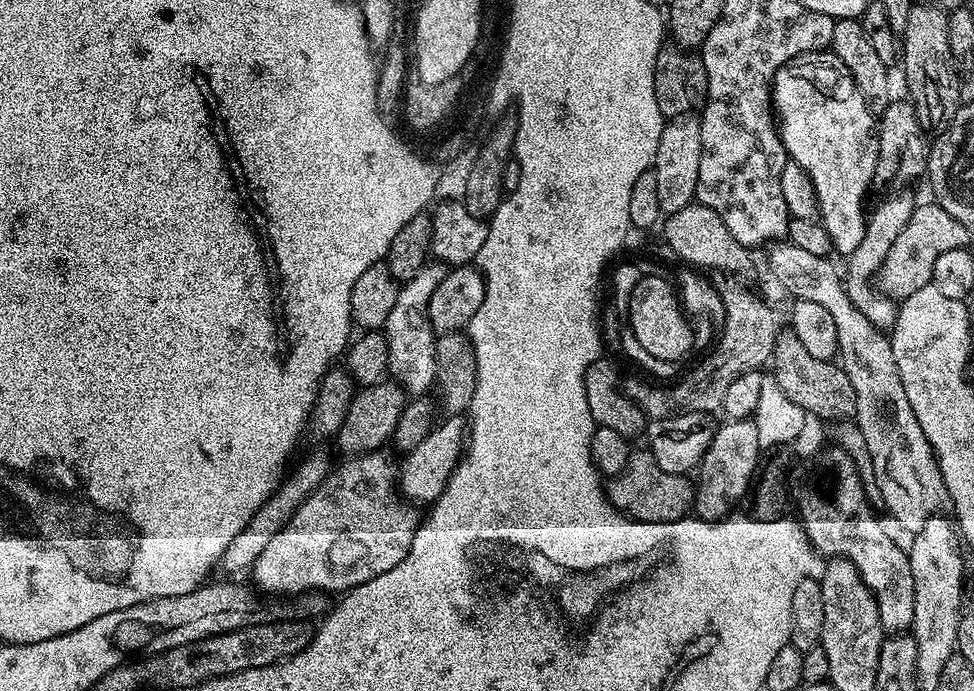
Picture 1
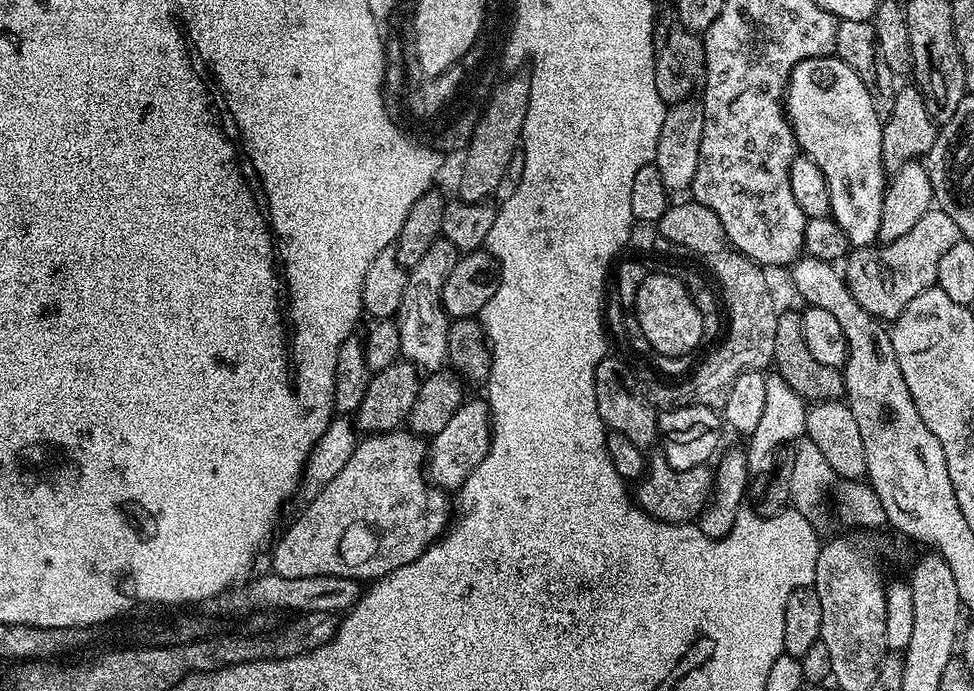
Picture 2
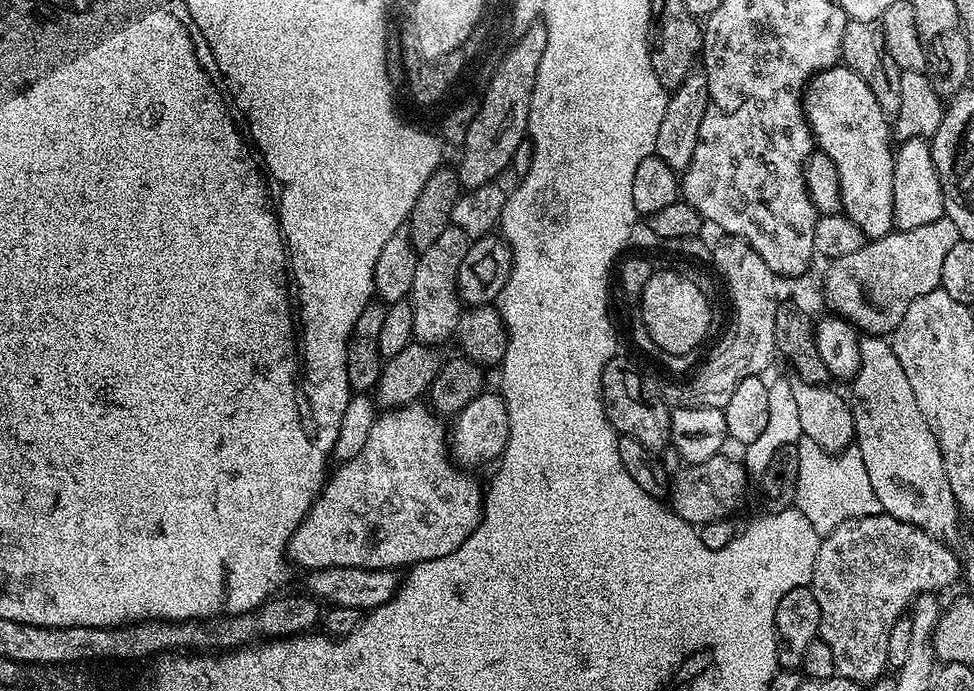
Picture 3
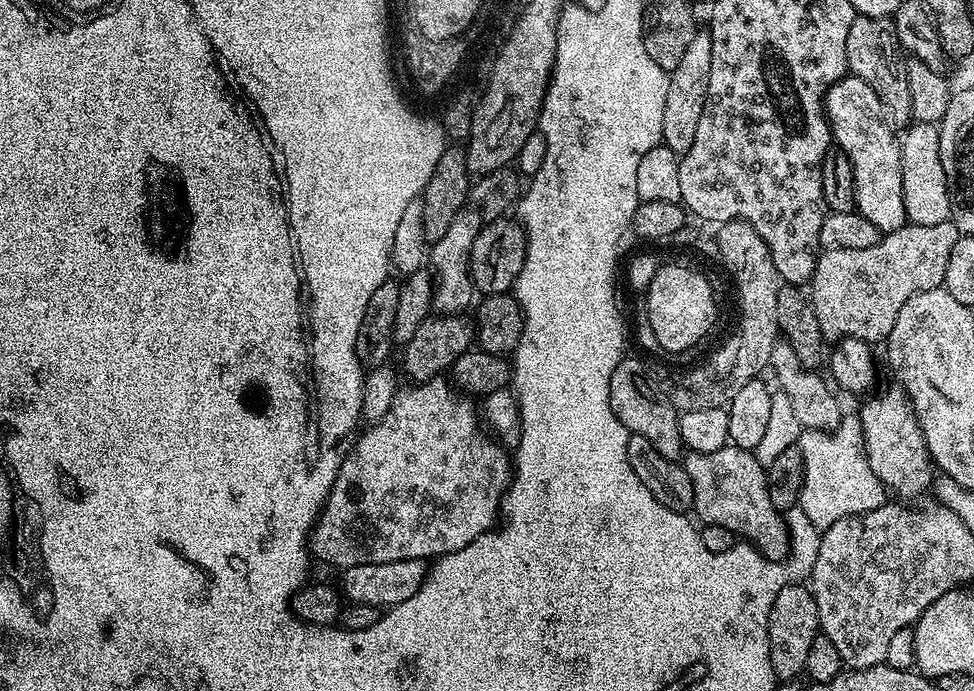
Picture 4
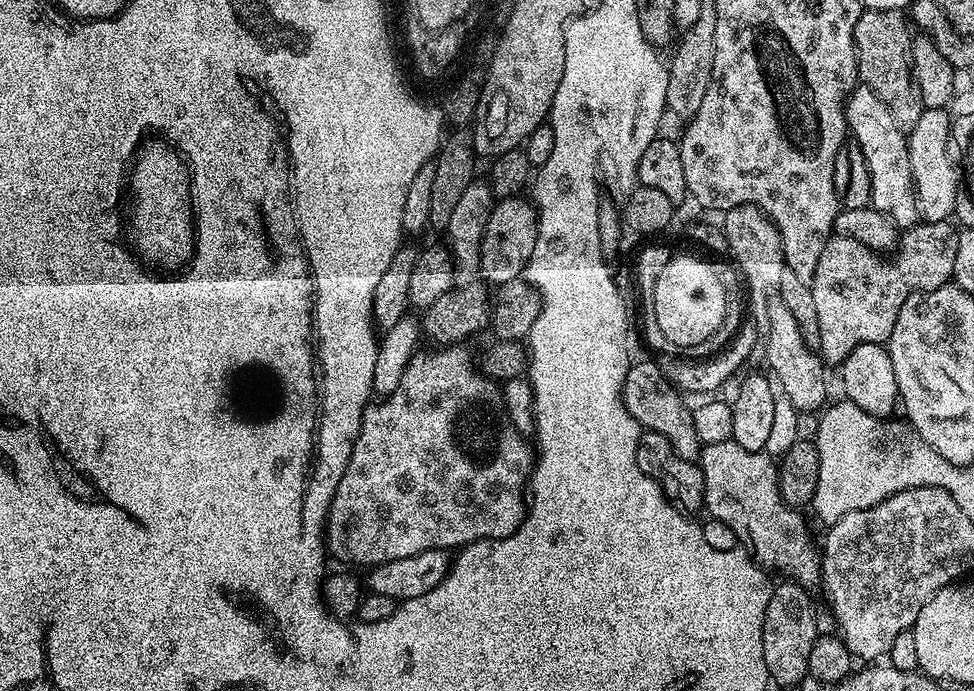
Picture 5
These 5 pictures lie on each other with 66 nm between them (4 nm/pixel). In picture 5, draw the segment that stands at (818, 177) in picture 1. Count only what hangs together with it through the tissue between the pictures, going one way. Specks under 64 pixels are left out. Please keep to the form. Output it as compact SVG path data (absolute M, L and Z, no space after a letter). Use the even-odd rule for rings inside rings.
M857 86L848 93L844 102L844 117L851 139L859 146L864 155L864 165L868 167L868 199L871 207L885 212L895 222L897 229L913 228L920 220L920 211L912 185L905 129L890 118L890 110L882 106L882 98L878 98L874 90L863 86Z

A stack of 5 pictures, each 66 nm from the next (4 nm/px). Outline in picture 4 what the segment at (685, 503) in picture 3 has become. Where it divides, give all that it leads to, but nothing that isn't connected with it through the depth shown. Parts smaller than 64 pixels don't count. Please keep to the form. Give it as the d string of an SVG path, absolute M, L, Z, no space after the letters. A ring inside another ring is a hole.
M725 446L713 452L688 452L683 457L682 463L692 483L691 511L696 512L695 519L697 521L704 524L717 524L726 530L735 532L737 537L743 538L752 547L757 548L768 560L781 561L788 555L788 523L774 506L774 502L770 502L768 473L764 465L760 464L755 451Z

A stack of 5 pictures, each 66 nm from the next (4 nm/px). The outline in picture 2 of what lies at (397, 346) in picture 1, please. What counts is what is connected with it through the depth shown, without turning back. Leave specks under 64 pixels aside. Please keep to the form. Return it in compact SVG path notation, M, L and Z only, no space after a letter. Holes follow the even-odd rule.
M436 240L434 246L430 246L426 255L418 261L418 266L409 271L406 294L402 294L400 308L394 317L398 326L401 357L428 374L443 369L448 359L450 317L444 308L444 287L446 278L450 278L450 270L454 270L461 255L460 249L455 248L449 240Z

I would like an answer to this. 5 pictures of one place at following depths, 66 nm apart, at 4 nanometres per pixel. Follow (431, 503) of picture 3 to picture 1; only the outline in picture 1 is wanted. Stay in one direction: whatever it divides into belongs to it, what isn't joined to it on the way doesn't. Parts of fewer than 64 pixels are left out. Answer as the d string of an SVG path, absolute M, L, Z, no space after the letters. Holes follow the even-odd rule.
M377 450L345 459L345 464L329 472L322 486L318 486L318 490L314 490L314 494L310 494L310 498L306 498L302 506L298 506L298 510L286 522L286 526L282 526L282 530L278 530L278 534L270 538L266 550L258 554L251 566L250 575L256 579L255 587L261 593L344 592L347 588L358 587L359 584L360 587L367 586L371 580L378 578L378 574L394 570L394 566L398 566L398 562L402 562L402 558L408 556L410 542L421 523L422 516L414 509L407 508L412 506L397 495L398 464L386 453L387 451Z

